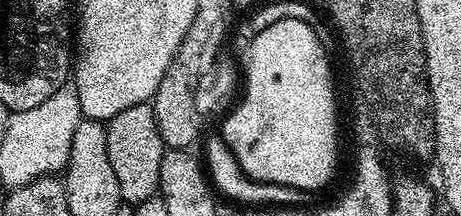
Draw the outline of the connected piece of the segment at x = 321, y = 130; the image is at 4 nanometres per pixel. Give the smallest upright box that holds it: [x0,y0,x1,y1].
[221,19,337,192]

